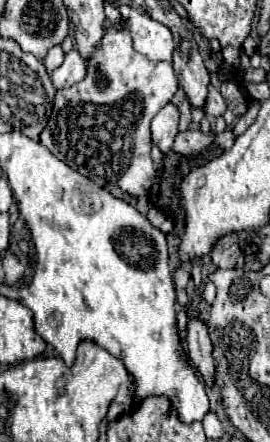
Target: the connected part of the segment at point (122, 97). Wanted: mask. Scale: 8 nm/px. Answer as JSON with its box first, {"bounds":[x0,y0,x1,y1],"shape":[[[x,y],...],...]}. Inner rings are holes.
{"bounds":[39,21,177,197],"shape":[[[107,21],[101,47],[87,63],[87,77],[69,89],[57,91],[53,113],[39,141],[55,157],[97,185],[115,185],[133,197],[141,197],[155,183],[155,169],[149,155],[149,123],[175,95],[177,77],[171,63],[153,63],[137,53],[127,33],[127,23],[121,23],[123,31],[115,31]]]}

